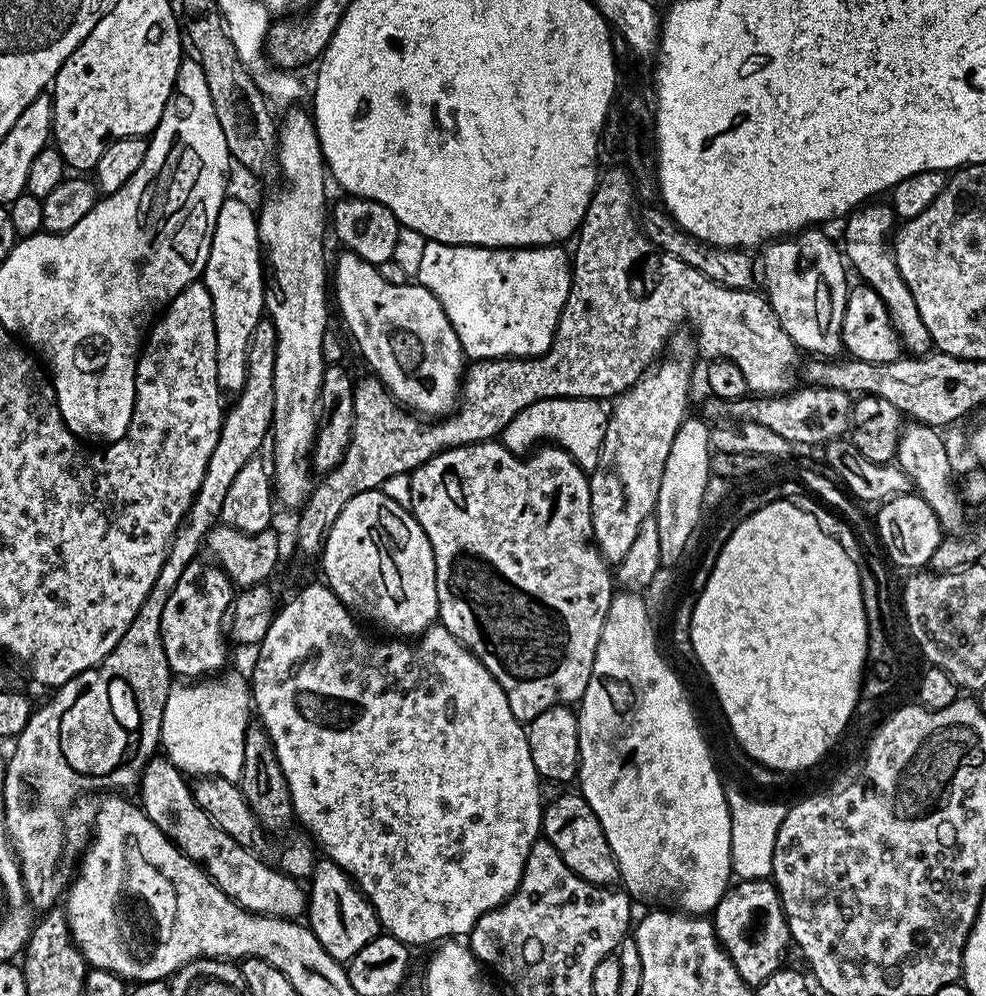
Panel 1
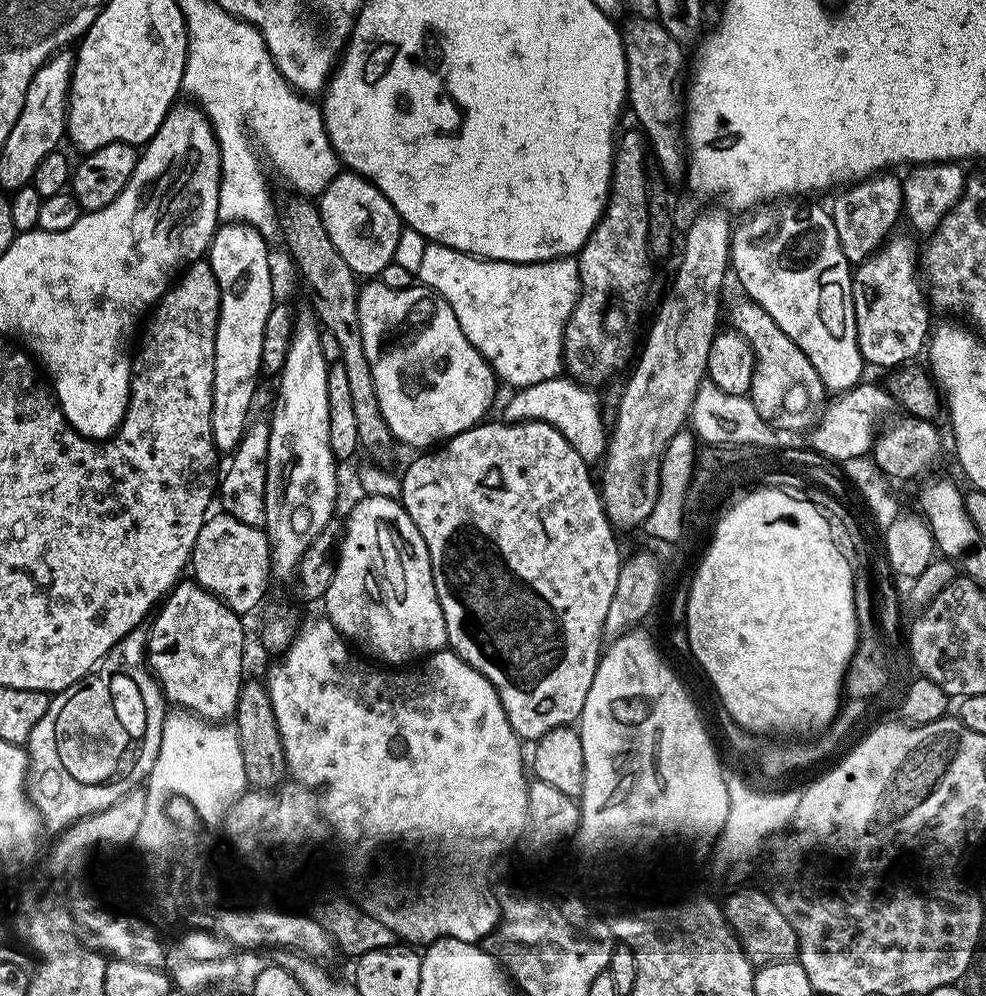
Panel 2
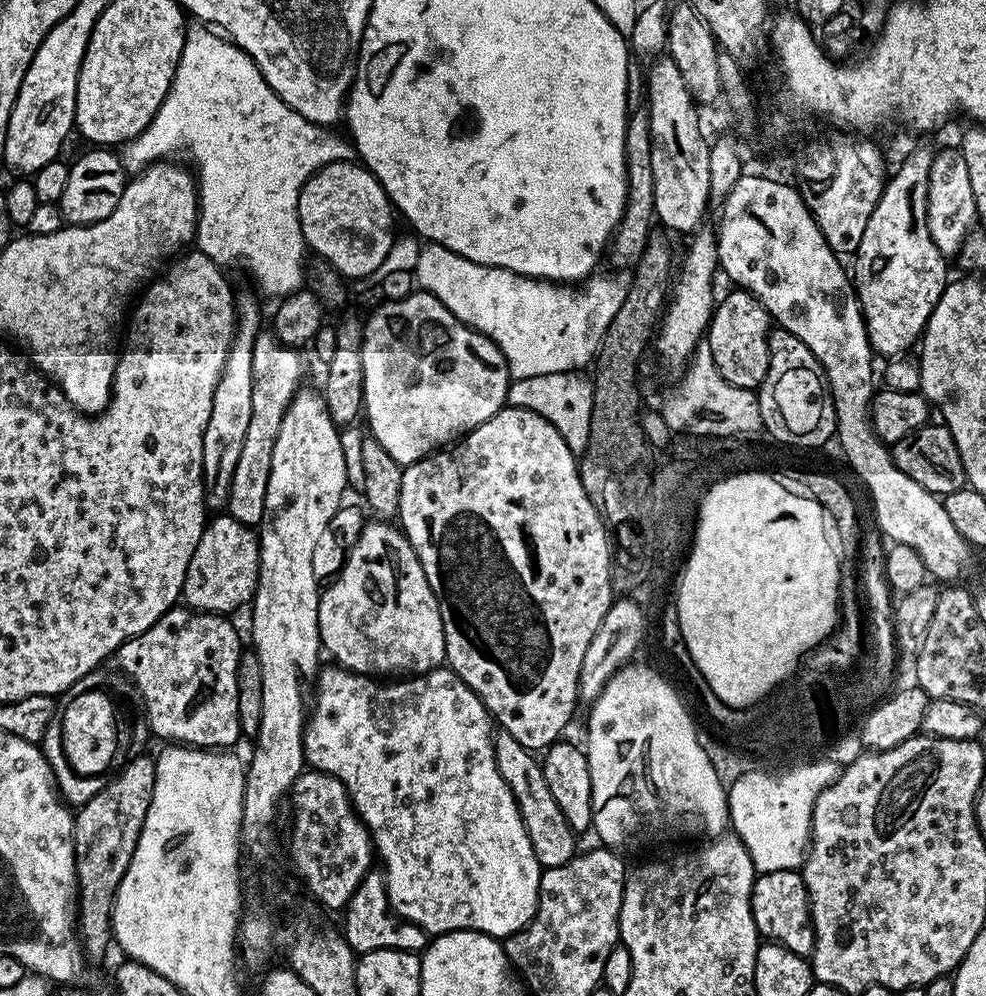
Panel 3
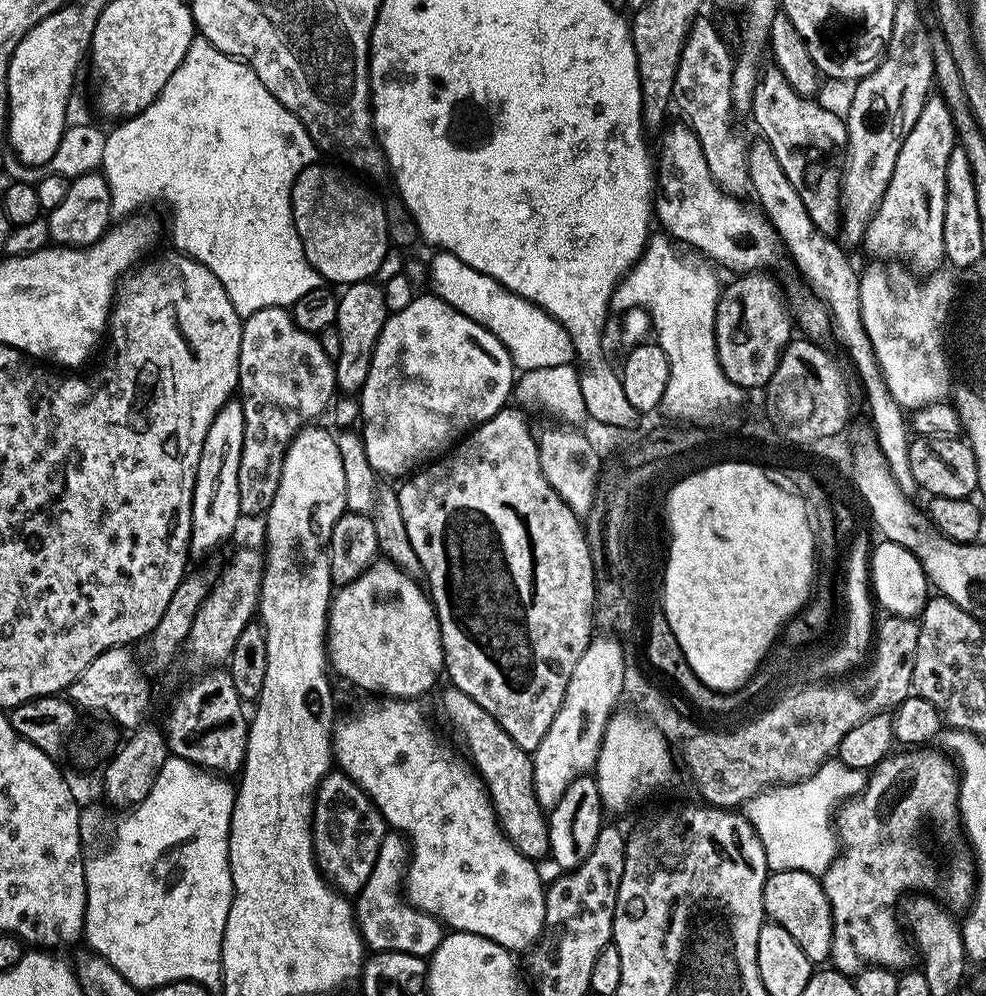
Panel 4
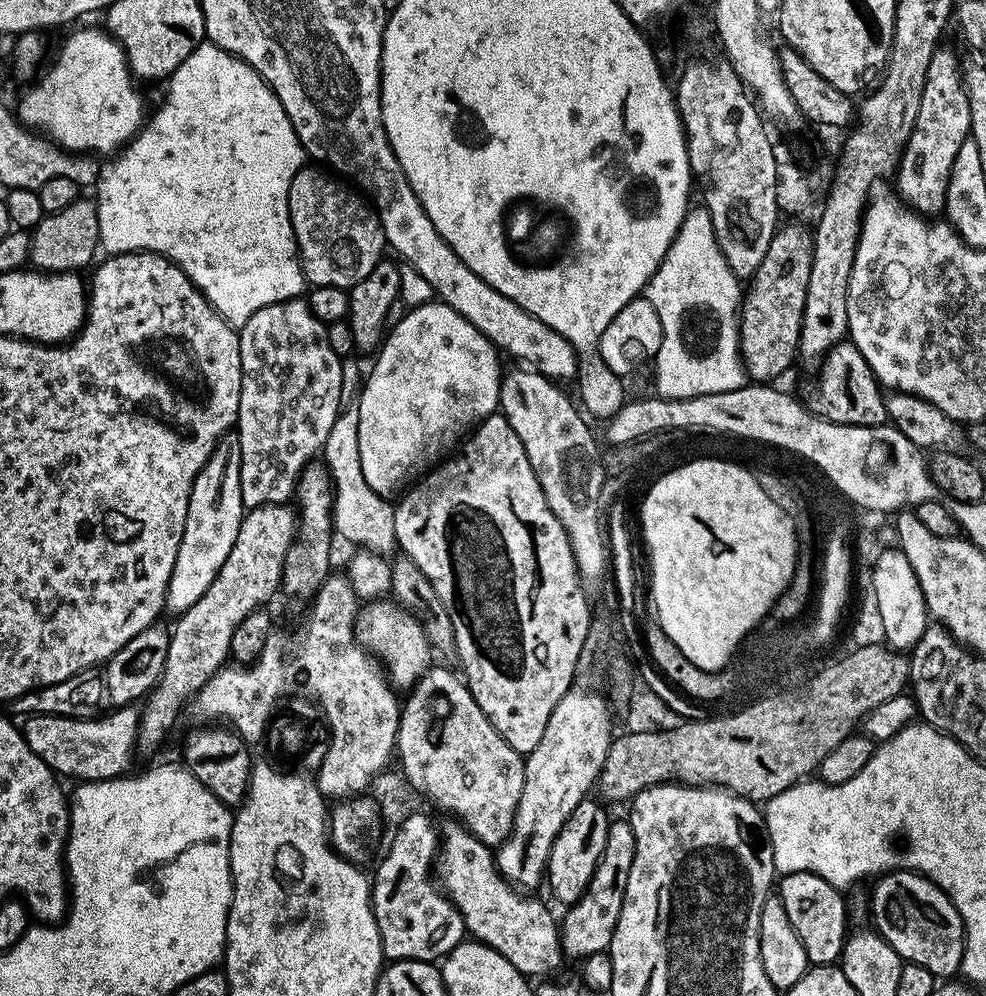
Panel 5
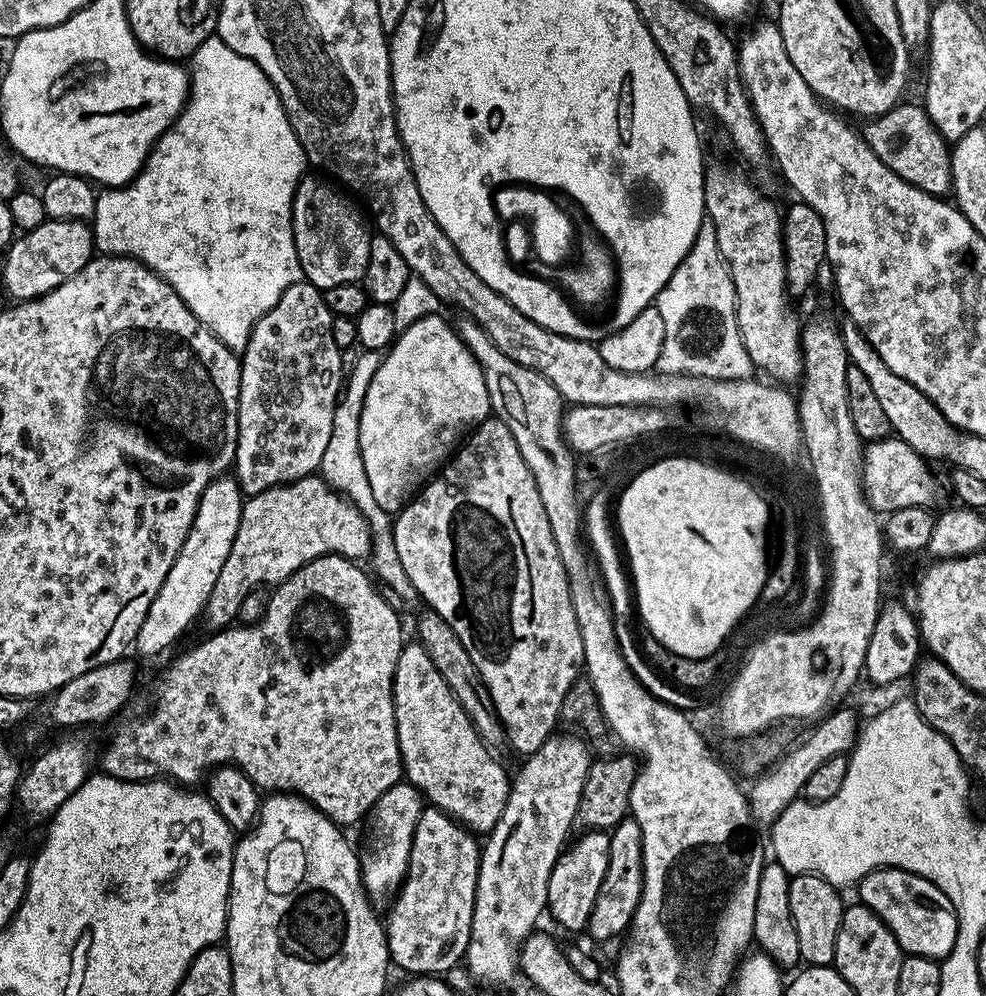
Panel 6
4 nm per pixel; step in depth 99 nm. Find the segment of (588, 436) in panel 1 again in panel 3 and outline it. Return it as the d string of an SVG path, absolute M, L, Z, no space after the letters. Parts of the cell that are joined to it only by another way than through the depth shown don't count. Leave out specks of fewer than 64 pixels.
M573 373L562 374L544 374L536 378L526 378L513 381L508 387L507 403L511 407L526 408L552 423L555 428L562 434L564 441L571 446L574 453L580 454L587 446L587 440L590 430L590 412L593 402L592 387L589 381L584 382L582 377Z

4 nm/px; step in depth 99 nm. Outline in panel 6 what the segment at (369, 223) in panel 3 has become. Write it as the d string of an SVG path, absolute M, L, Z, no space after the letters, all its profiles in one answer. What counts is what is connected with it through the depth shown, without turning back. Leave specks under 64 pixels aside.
M306 174L296 183L296 193L292 203L294 246L298 250L298 262L303 279L321 290L330 286L363 281L366 266L370 262L373 229L365 213L359 207L356 209L347 200L349 197L335 183L319 175L316 175L317 177L312 175L316 174Z

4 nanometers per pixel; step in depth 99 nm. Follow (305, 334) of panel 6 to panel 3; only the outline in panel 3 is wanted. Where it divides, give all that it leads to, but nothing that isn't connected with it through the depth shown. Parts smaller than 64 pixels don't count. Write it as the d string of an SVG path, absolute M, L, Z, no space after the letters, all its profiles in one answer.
M262 330L254 342L254 386L252 388L250 423L246 439L242 441L242 454L238 466L234 466L234 478L230 482L227 515L249 526L259 525L266 510L266 486L270 482L270 470L274 458L274 442L282 426L282 418L290 402L301 391L300 379L304 376L304 360L295 348L280 343L275 332Z

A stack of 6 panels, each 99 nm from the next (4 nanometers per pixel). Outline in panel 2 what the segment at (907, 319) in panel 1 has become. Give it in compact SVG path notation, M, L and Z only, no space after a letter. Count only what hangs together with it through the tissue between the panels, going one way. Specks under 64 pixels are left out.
M883 172L855 181L841 189L833 204L830 204L832 221L838 232L842 252L851 264L857 264L872 256L893 233L894 224L903 215L903 181L895 173Z

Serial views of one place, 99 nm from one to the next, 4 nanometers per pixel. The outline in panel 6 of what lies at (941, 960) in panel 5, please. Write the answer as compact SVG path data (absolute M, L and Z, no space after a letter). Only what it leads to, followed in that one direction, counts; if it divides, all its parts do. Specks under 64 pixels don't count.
M876 868L860 880L856 891L859 901L886 922L903 953L938 961L949 956L957 938L957 914L946 894L928 879L901 868Z

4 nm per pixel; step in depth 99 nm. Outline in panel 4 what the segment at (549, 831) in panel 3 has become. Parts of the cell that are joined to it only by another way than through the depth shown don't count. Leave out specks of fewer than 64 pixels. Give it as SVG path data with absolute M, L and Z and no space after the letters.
M448 686L440 696L440 712L448 719L452 728L460 731L464 744L468 747L466 753L484 787L488 790L488 797L492 799L492 809L496 812L496 823L507 836L509 842L524 856L534 862L549 855L548 850L548 821L545 809L536 801L534 778L532 777L532 757L502 730L500 723L474 698L470 698L462 690Z

